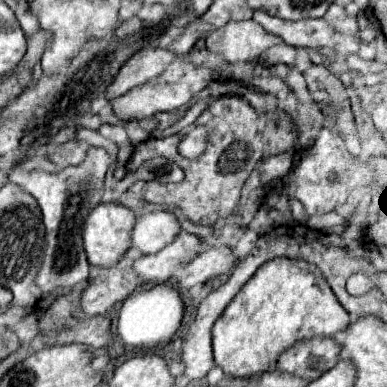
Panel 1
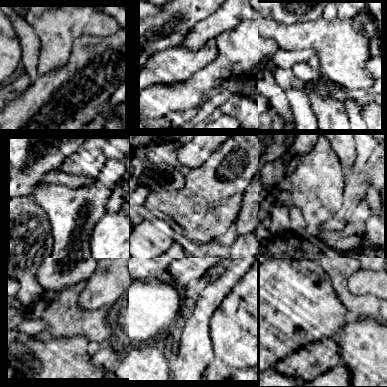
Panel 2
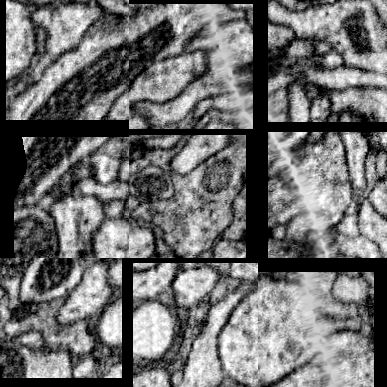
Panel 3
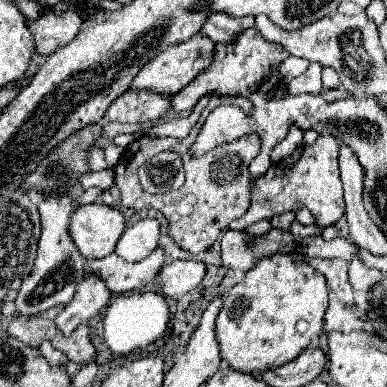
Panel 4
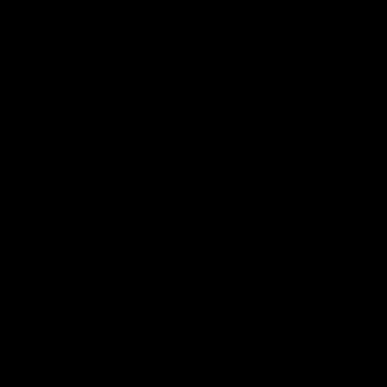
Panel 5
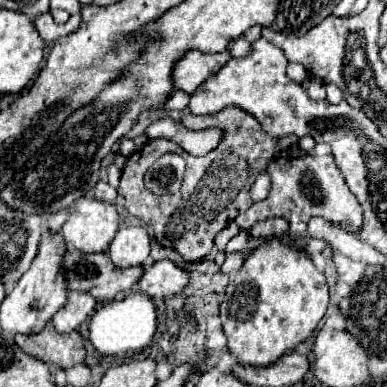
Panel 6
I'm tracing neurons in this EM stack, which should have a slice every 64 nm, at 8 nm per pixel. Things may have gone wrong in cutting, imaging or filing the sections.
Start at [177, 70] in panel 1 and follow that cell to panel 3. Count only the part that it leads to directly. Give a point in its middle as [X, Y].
[234, 54]

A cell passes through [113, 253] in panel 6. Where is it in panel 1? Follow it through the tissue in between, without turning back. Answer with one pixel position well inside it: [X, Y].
[158, 229]

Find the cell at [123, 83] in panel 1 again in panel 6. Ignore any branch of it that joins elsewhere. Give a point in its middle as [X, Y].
[194, 68]

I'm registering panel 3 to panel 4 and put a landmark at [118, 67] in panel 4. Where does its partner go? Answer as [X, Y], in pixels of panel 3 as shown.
[126, 64]

